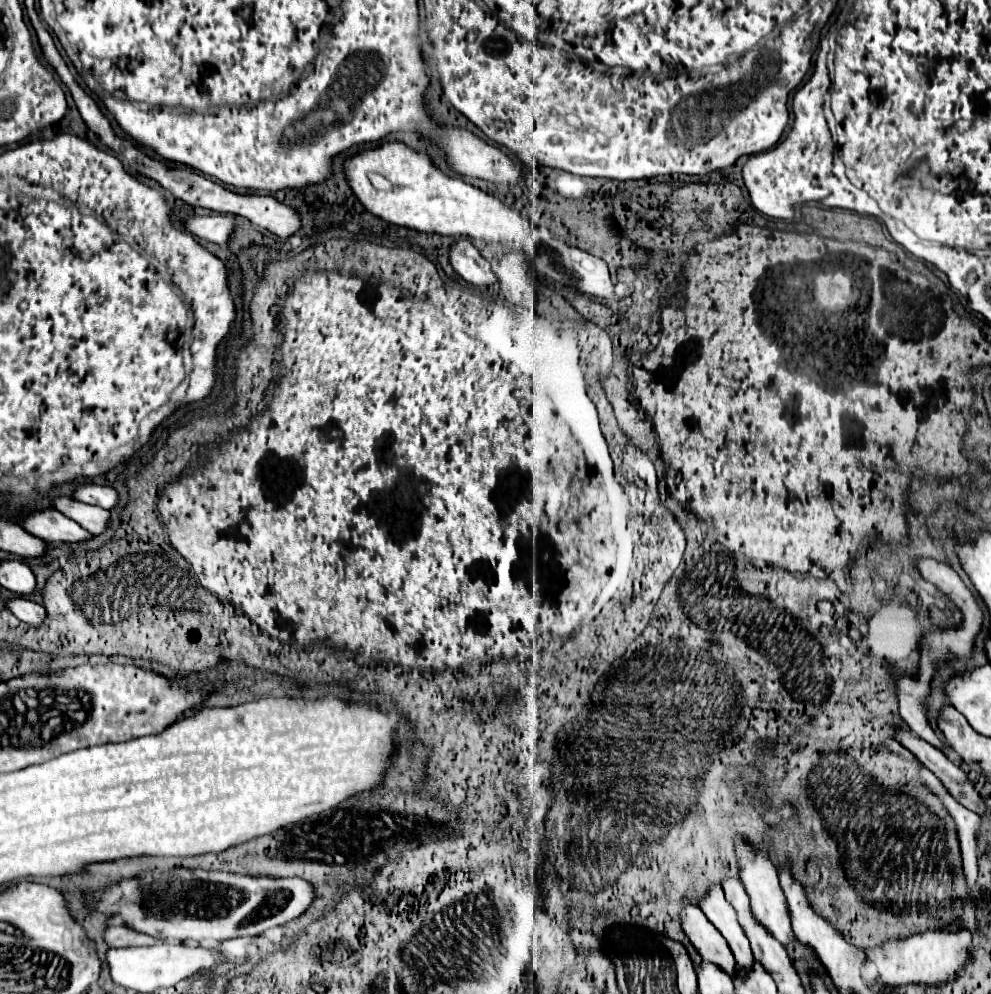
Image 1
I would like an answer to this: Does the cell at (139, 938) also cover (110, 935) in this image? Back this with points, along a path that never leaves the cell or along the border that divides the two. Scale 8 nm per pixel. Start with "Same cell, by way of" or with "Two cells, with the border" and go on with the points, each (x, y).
Same cell, by way of (124, 935)

